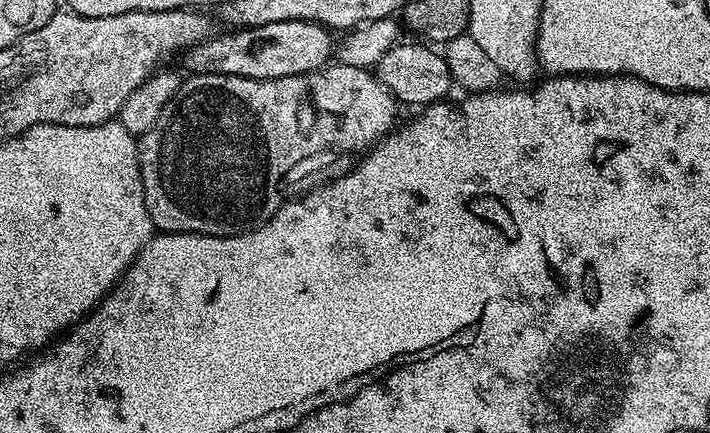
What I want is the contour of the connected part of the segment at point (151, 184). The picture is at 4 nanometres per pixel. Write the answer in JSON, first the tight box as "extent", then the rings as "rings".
{"extent":[139,62,398,236],"rings":[[[339,62],[329,63],[317,72],[307,72],[297,76],[287,76],[277,80],[255,80],[241,76],[194,76],[189,75],[181,83],[179,90],[170,98],[170,102],[162,110],[160,121],[149,132],[139,137],[140,173],[142,174],[142,190],[146,198],[146,210],[152,219],[153,229],[160,232],[193,232],[207,236],[236,236],[239,232],[250,232],[253,228],[261,228],[269,223],[280,211],[280,183],[299,166],[303,160],[324,152],[327,148],[337,148],[340,152],[348,152],[355,144],[371,146],[381,137],[389,135],[397,127],[396,108],[398,101],[394,99],[380,79],[367,68],[346,66]]]}

